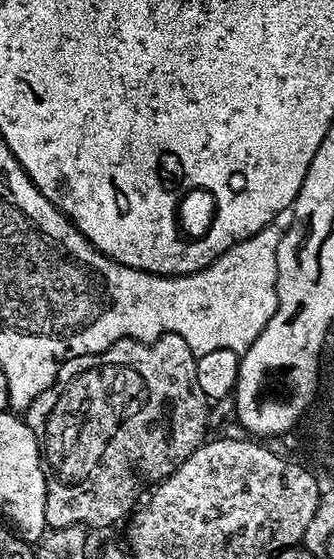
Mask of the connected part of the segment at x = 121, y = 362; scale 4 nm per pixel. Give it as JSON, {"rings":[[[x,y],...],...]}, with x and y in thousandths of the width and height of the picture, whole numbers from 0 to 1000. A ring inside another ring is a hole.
{"rings":[[[497,594],[476,608],[446,612],[434,608],[353,608],[335,619],[323,619],[323,626],[311,626],[308,630],[263,633],[260,637],[231,637],[213,644],[183,646],[174,673],[156,683],[156,691],[144,691],[144,698],[132,698],[102,714],[72,739],[78,757],[87,758],[90,767],[102,771],[102,782],[114,785],[114,800],[126,805],[126,821],[138,841],[132,927],[138,928],[141,946],[159,948],[243,939],[275,948],[275,945],[317,945],[326,937],[347,936],[350,930],[371,928],[368,932],[374,932],[392,918],[392,912],[404,907],[401,893],[413,887],[413,862],[419,862],[419,853],[437,862],[455,862],[458,859],[458,862],[482,862],[494,859],[497,853],[512,852],[602,794],[617,792],[623,785],[617,764],[629,758],[629,730],[635,730],[632,717],[617,714],[611,698],[599,698],[599,683],[587,683],[587,639],[581,628],[569,624],[563,612],[551,612],[551,605],[539,605],[524,594]],[[198,751],[293,751],[293,769],[287,769],[287,776],[293,776],[293,798],[305,794],[305,755],[299,755],[299,751],[317,751],[317,762],[311,762],[311,776],[317,776],[311,798],[275,805],[275,812],[263,816],[263,819],[269,819],[269,837],[251,834],[251,848],[246,848],[240,855],[222,855],[222,859],[192,859],[192,855],[174,848],[174,841],[156,834],[156,823],[141,823],[150,816],[150,798],[132,798],[138,791],[150,794],[150,784],[210,784],[210,776],[234,776],[234,773],[210,773],[210,769],[204,769]]]}

